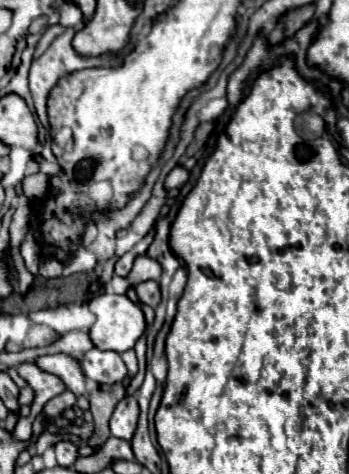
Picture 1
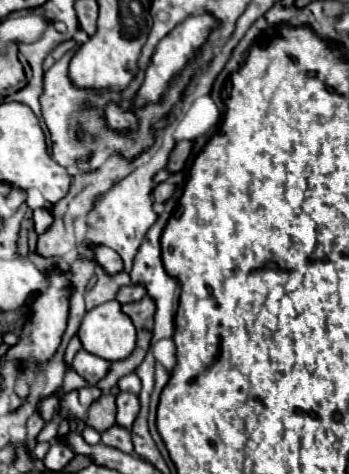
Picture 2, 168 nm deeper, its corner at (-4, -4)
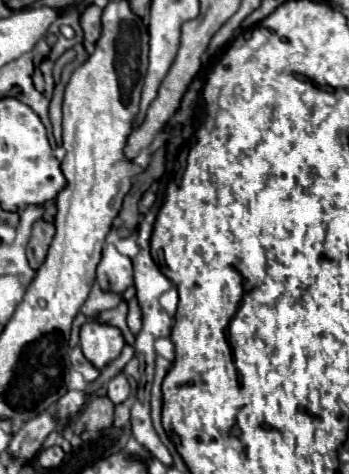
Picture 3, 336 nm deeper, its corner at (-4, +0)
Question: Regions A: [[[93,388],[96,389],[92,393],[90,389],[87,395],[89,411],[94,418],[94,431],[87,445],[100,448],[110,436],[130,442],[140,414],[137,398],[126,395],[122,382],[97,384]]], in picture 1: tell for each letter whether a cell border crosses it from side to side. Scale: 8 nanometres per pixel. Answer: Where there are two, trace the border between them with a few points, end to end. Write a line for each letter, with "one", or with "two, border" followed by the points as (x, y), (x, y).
A: two, border (125, 394), (115, 405), (109, 418), (108, 427), (111, 435)

